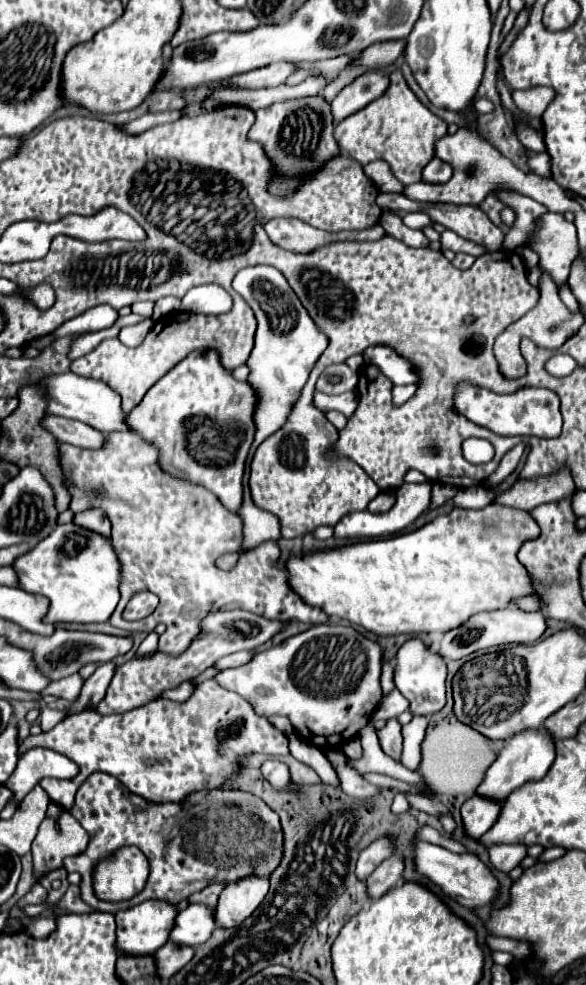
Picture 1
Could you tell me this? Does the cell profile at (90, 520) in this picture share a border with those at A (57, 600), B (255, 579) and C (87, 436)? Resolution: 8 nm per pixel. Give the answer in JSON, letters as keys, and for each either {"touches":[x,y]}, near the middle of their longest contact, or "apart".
{"A":{"touches":[89,530]},"B":{"touches":[108,520]},"C":"apart"}

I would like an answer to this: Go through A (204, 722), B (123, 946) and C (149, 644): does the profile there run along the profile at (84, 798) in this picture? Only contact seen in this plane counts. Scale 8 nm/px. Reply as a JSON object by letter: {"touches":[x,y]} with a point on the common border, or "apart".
{"A":{"touches":[142,795]},"B":{"touches":[144,901]},"C":"apart"}

